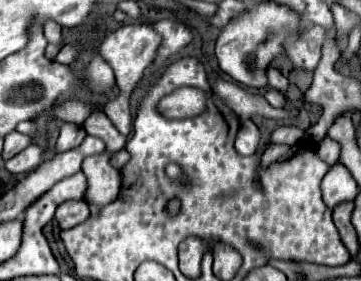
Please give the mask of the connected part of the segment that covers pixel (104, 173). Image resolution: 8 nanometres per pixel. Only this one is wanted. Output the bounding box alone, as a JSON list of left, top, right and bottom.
[81,151,121,207]

